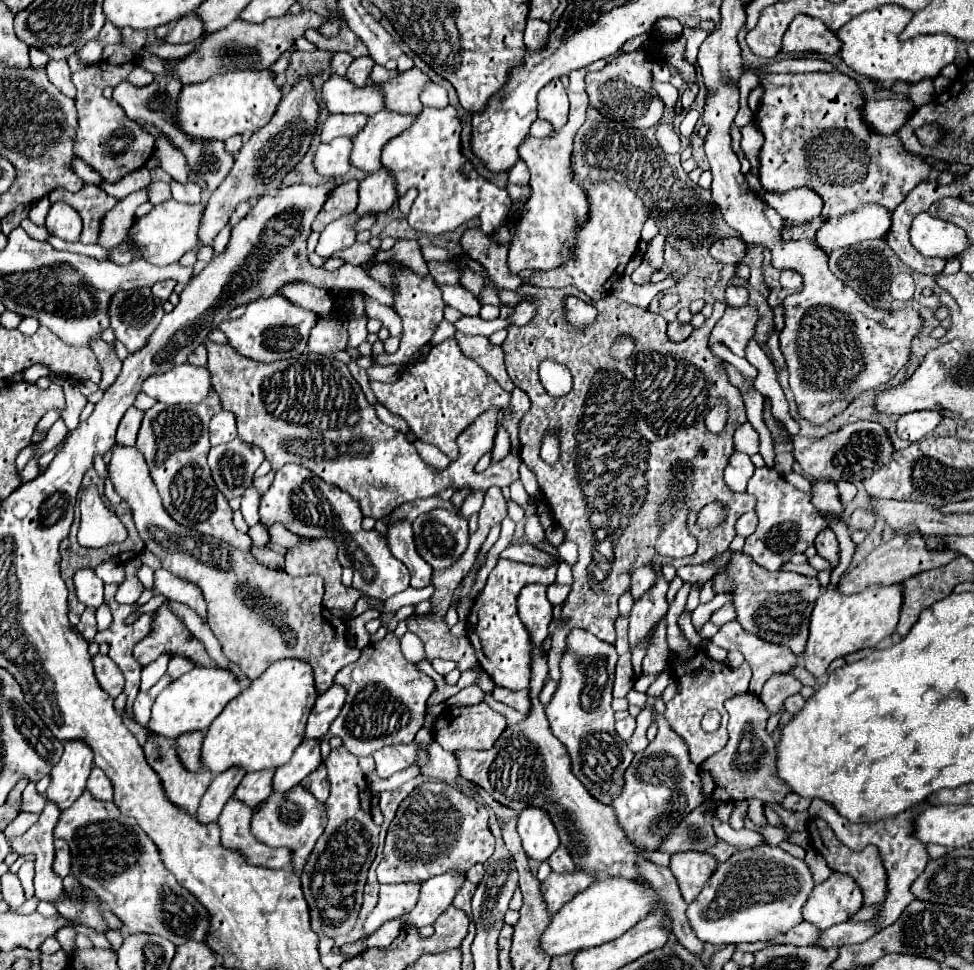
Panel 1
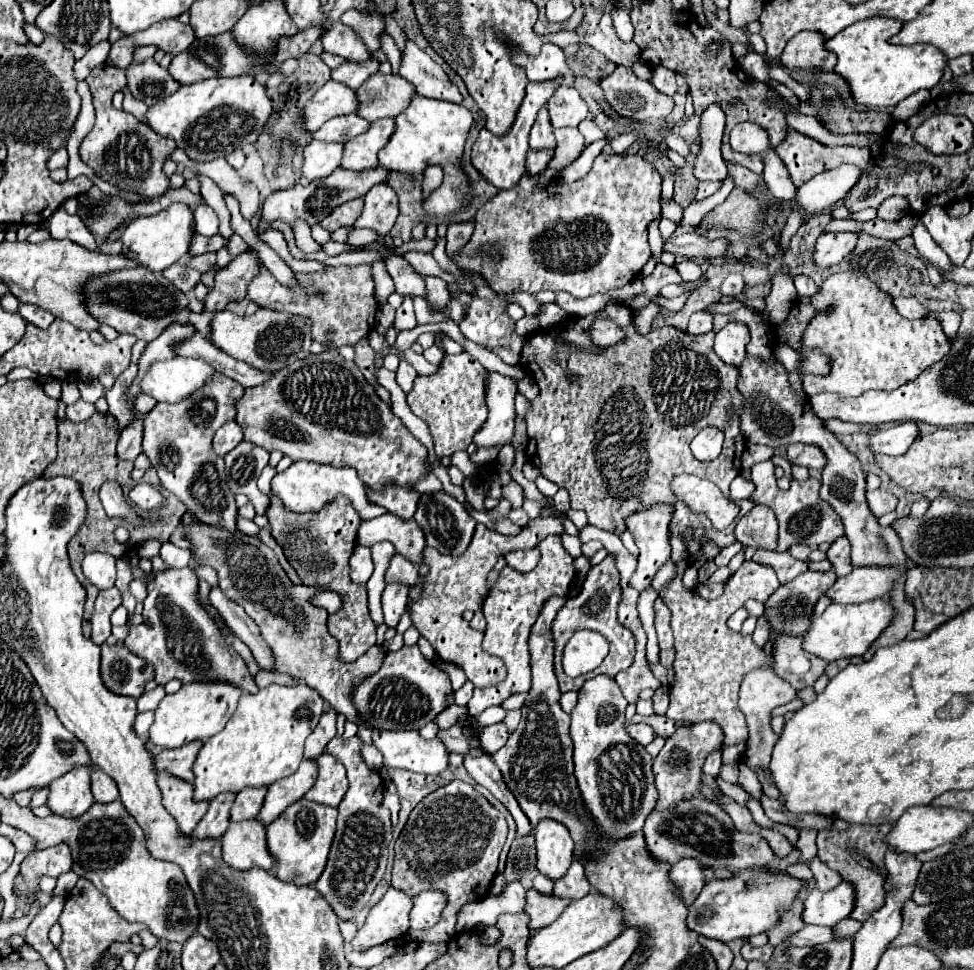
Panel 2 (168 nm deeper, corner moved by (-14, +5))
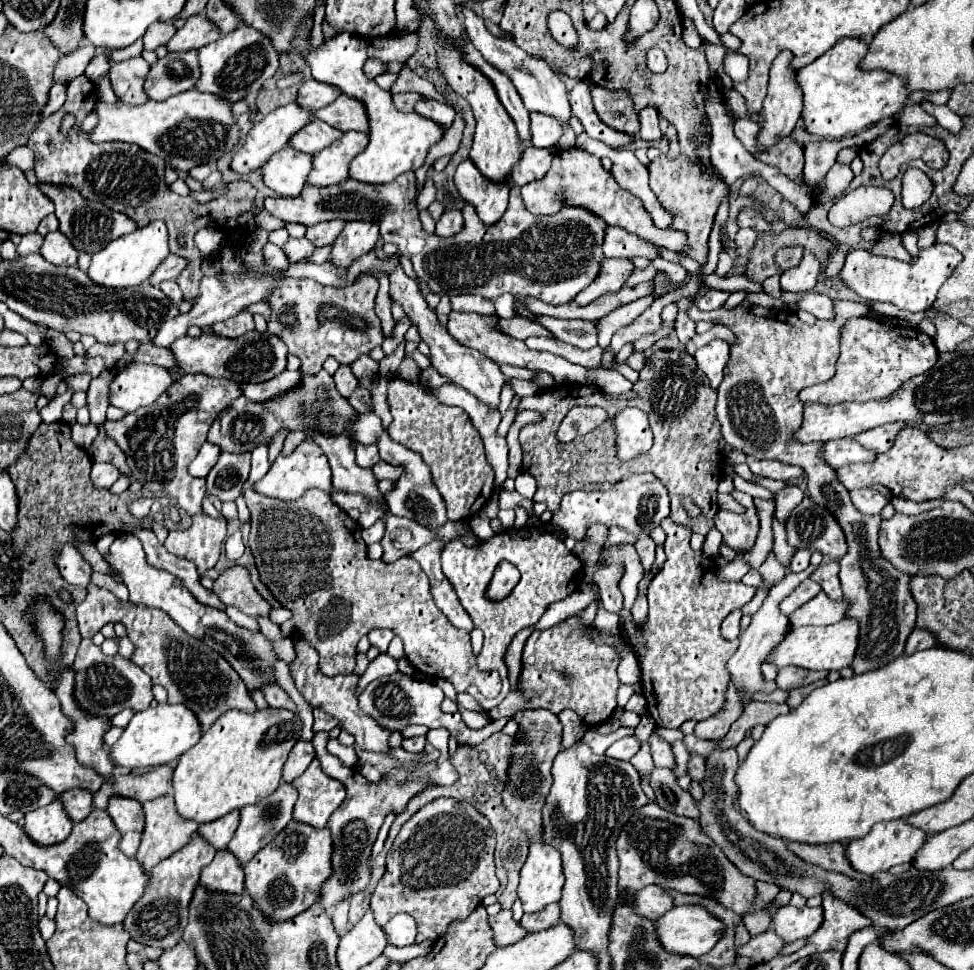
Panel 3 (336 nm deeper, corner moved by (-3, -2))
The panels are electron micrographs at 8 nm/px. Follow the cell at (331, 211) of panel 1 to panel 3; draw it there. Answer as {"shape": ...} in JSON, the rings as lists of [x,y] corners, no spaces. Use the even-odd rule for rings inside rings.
{"shape":[[[329,220],[329,222],[321,222],[321,224],[315,224],[307,230],[307,238],[317,246],[327,246],[327,244],[333,244],[335,238],[341,234],[345,226],[345,220]]]}

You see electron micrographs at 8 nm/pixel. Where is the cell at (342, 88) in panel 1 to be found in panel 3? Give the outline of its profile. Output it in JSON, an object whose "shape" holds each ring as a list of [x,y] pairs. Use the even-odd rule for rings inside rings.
{"shape":[[[287,104],[287,106],[281,106],[277,108],[275,112],[267,114],[259,124],[255,124],[251,128],[251,132],[247,134],[245,138],[245,144],[235,152],[233,160],[231,160],[231,168],[235,172],[249,172],[249,170],[255,170],[255,168],[261,168],[275,152],[279,152],[295,132],[299,132],[305,124],[309,124],[313,120],[313,112],[309,112],[307,108],[301,108],[301,104]]]}

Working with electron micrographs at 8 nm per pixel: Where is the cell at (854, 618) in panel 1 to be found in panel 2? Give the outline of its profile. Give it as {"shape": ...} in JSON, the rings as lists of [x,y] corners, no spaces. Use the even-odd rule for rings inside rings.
{"shape":[[[874,599],[860,605],[838,605],[832,603],[820,617],[816,617],[804,633],[802,649],[818,655],[824,661],[838,661],[842,657],[862,657],[866,649],[880,637],[880,633],[890,625],[894,609],[886,599]]]}

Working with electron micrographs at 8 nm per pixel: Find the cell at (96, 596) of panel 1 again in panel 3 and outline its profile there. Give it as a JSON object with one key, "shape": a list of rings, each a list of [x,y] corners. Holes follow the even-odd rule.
{"shape":[[[65,544],[57,564],[59,564],[59,572],[65,578],[65,582],[69,582],[73,586],[81,586],[81,588],[89,586],[93,570],[91,570],[89,562],[73,546]]]}

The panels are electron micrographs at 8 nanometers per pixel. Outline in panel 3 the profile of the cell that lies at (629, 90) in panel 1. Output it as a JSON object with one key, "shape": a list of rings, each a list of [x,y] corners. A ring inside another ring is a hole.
{"shape":[[[593,86],[591,88],[591,98],[593,98],[593,106],[595,112],[599,114],[599,118],[621,132],[627,134],[637,134],[641,128],[639,122],[639,114],[633,106],[631,94],[629,92],[619,92],[619,90],[609,90],[603,86]]]}

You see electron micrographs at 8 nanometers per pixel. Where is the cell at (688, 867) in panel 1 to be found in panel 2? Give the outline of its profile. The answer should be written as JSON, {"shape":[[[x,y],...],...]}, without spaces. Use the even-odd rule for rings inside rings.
{"shape":[[[682,859],[672,865],[670,883],[680,891],[684,905],[690,905],[704,887],[704,867],[694,859]]]}

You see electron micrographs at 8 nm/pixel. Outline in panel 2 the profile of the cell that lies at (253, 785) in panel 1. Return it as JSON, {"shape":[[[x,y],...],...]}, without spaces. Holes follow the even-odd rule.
{"shape":[[[242,789],[236,799],[234,805],[230,809],[230,821],[246,821],[246,819],[254,819],[258,809],[262,807],[266,789]]]}

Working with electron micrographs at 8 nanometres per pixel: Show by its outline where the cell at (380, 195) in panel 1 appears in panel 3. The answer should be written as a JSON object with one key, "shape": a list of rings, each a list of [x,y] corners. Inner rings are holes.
{"shape":[[[351,220],[351,222],[345,224],[343,232],[335,240],[331,260],[343,270],[341,274],[345,274],[345,268],[355,258],[359,258],[361,254],[375,248],[377,238],[379,238],[379,224],[377,222]]]}

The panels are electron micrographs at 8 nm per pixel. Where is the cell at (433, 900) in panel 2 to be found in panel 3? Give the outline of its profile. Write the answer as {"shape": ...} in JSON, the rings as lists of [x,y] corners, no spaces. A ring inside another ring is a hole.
{"shape":[[[401,912],[401,914],[393,916],[387,922],[385,932],[387,932],[389,944],[393,944],[393,946],[409,946],[409,944],[415,942],[415,936],[417,936],[415,918],[405,914],[405,912]]]}

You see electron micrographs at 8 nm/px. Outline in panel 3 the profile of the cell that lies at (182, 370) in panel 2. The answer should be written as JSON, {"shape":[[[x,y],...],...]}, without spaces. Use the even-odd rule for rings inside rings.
{"shape":[[[131,364],[111,382],[109,402],[125,412],[135,412],[151,406],[173,384],[175,376],[163,366]]]}

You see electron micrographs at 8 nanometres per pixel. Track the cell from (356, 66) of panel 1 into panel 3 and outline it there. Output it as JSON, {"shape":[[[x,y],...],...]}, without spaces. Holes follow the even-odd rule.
{"shape":[[[311,78],[311,80],[305,80],[305,82],[301,84],[297,102],[299,102],[303,108],[315,112],[315,110],[331,104],[339,94],[341,94],[341,90],[335,88],[333,84],[321,84],[319,80],[313,80],[313,78]]]}

